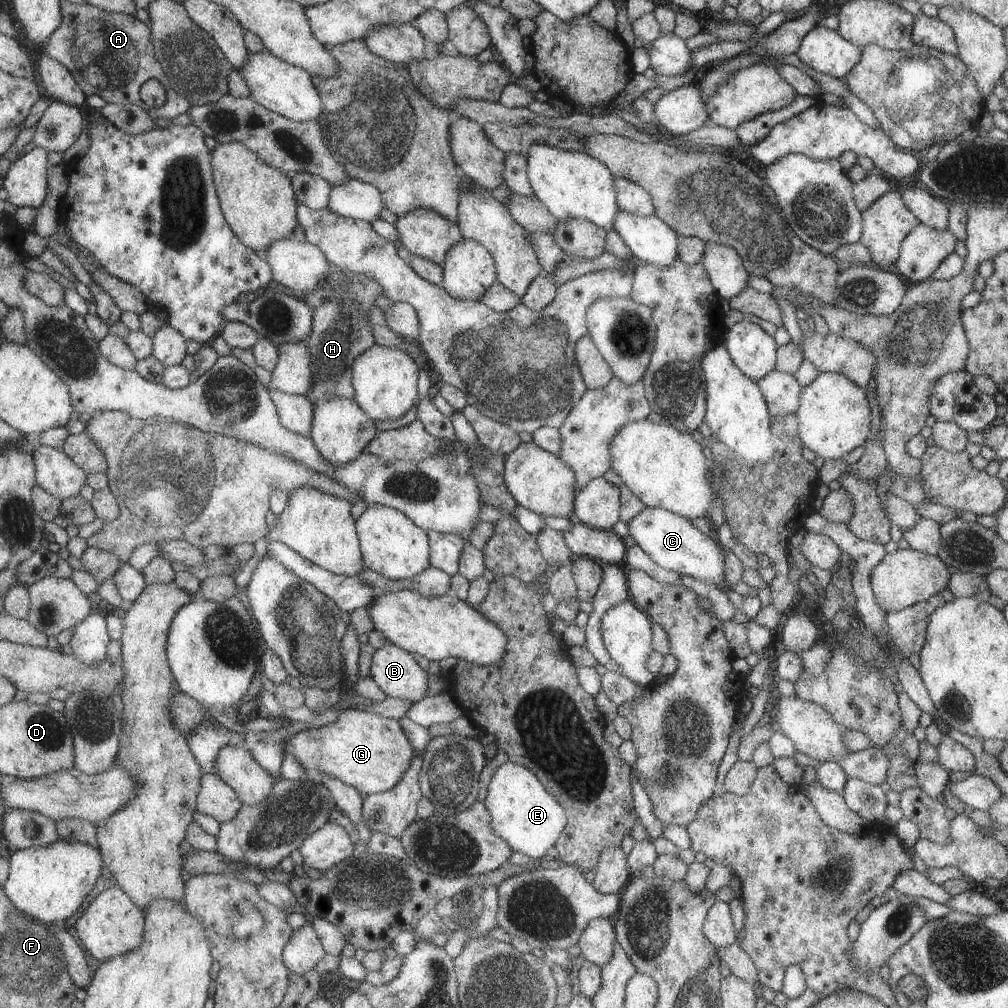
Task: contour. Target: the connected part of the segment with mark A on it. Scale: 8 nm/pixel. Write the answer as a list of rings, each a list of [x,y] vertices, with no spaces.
[[[68,1],[62,2],[62,23],[43,44],[46,56],[41,56],[37,62],[37,74],[43,90],[51,100],[63,102],[70,106],[81,106],[85,101],[85,95],[96,95],[105,100],[105,103],[125,105],[139,103],[139,88],[147,80],[157,80],[165,90],[165,102],[161,106],[147,107],[145,112],[151,118],[171,119],[189,110],[187,100],[178,96],[172,89],[165,72],[161,69],[160,62],[155,59],[153,44],[149,28],[142,24],[134,16],[107,12],[89,4],[75,4]]]

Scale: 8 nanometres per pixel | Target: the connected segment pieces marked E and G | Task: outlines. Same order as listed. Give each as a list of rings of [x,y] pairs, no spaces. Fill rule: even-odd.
[[[505,762],[495,770],[485,791],[487,796],[483,806],[489,812],[489,826],[501,840],[509,844],[511,850],[525,854],[529,860],[551,854],[567,824],[567,816],[561,804],[537,780],[537,776],[527,772],[523,766]]]
[[[346,709],[339,711],[333,724],[306,729],[283,742],[283,755],[291,754],[305,771],[317,770],[325,776],[341,780],[366,795],[389,790],[409,768],[413,750],[401,724],[371,712]]]

